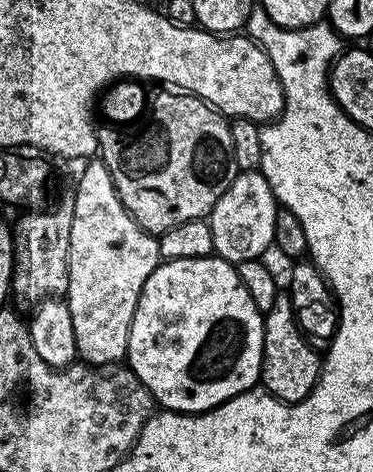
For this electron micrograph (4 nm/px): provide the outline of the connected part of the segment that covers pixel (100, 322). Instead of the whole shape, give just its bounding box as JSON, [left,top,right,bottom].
[67,160,162,368]

